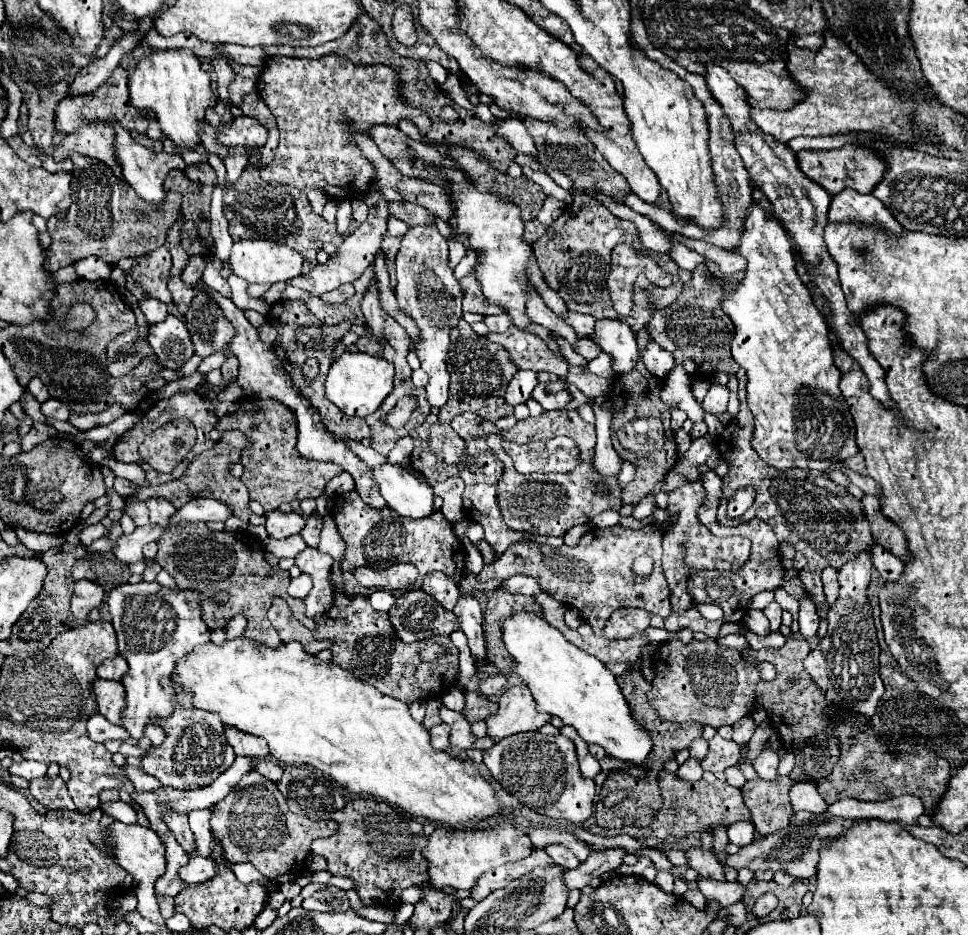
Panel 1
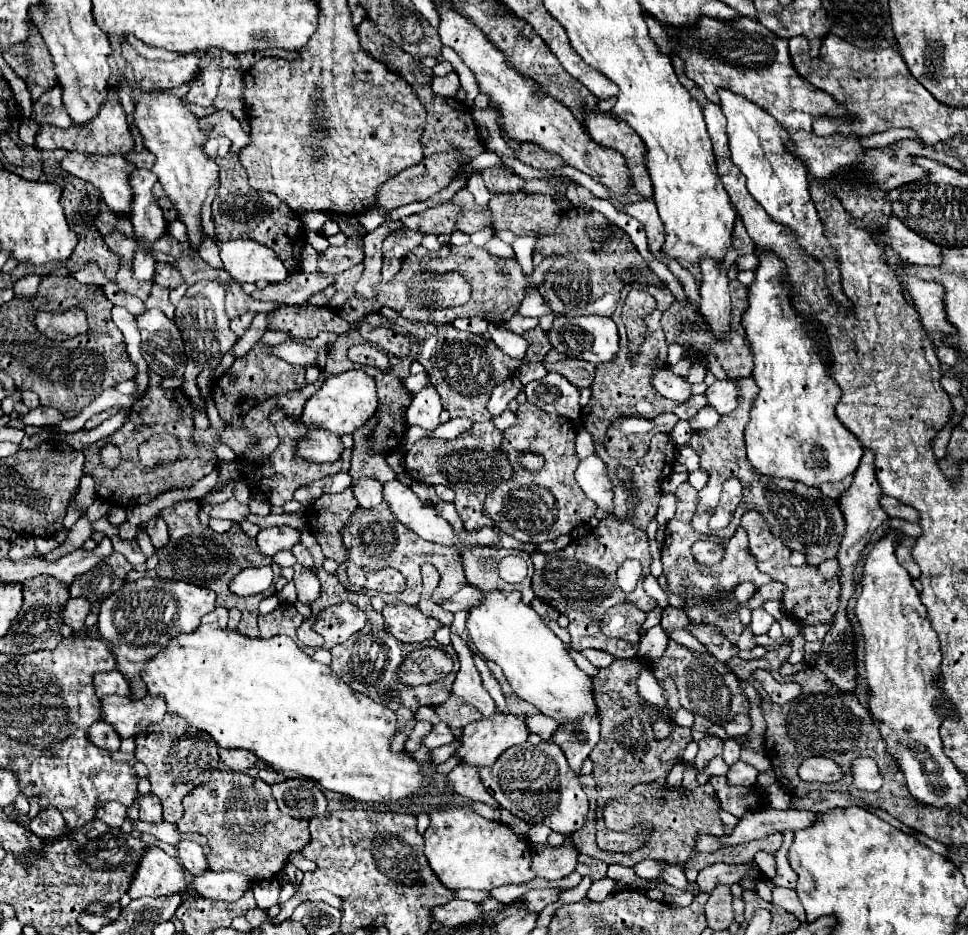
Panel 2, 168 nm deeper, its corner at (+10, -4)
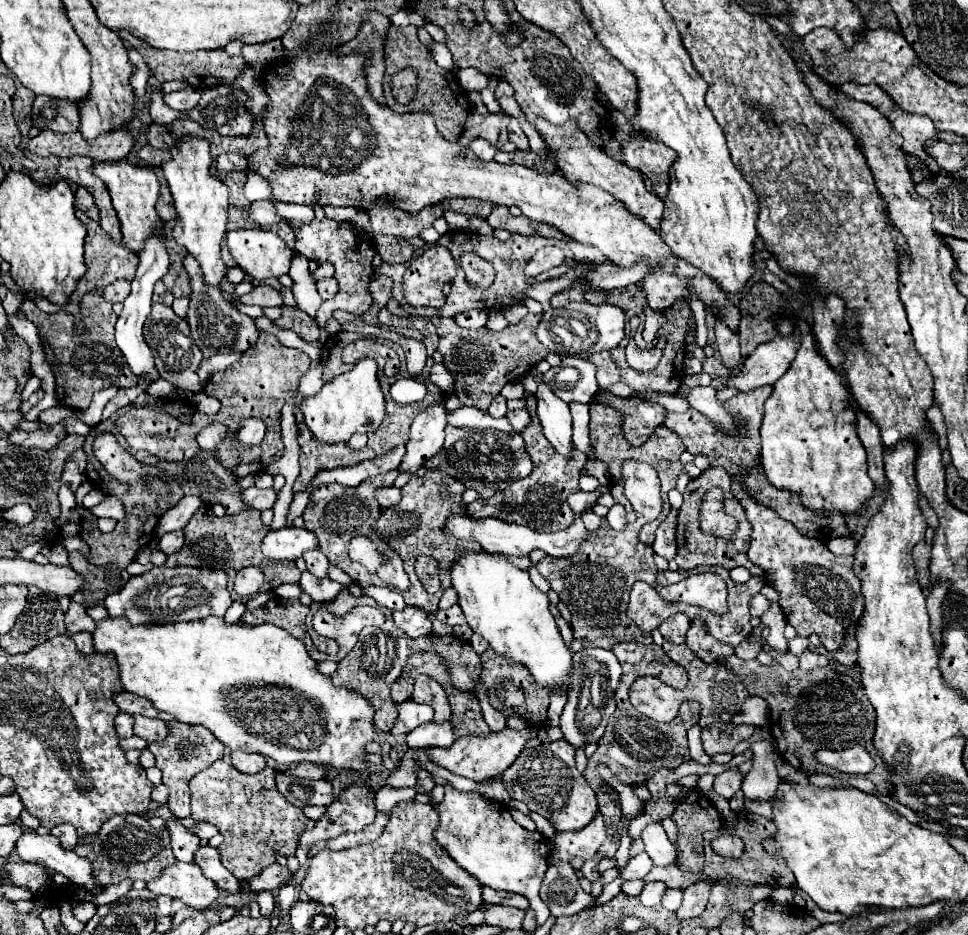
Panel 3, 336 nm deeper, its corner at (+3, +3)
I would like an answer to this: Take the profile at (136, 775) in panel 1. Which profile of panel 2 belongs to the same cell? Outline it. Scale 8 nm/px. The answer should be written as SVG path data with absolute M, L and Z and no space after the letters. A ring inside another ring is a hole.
M139 794L137 798L139 804L139 818L147 822L163 822L161 816L161 802L155 798L155 794Z

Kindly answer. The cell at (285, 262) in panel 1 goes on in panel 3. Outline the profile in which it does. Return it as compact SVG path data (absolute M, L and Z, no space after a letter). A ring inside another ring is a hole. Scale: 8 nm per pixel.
M228 231L226 245L236 263L258 281L286 275L294 259L294 251L274 231Z

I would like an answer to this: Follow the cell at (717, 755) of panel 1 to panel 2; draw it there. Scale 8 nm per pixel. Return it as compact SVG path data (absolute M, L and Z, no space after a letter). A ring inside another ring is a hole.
M703 736L699 740L699 752L697 752L697 758L695 758L695 768L699 772L703 772L707 768L707 764L721 754L721 748L723 748L723 742L715 736Z

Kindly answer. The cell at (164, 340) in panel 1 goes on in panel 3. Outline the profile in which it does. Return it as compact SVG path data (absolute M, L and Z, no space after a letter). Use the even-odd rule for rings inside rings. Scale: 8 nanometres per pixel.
M152 303L152 313L144 323L144 339L150 347L150 351L154 351L154 359L156 359L156 369L160 371L162 379L170 381L172 385L176 385L178 389L190 389L190 391L200 391L204 387L204 381L196 375L196 369L202 361L202 353L196 347L196 343L190 337L190 327L184 319L176 317L174 311L166 305L160 303Z

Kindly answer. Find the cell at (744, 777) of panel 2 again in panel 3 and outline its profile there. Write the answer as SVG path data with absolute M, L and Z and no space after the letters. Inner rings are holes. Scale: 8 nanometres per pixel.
M728 769L728 771L724 771L722 775L716 777L712 791L718 797L730 799L740 787L742 787L742 775L738 773L738 769Z

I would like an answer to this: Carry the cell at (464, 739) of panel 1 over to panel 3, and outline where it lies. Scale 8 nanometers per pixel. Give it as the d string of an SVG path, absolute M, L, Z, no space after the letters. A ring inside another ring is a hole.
M448 721L444 723L424 723L410 731L404 737L404 749L420 749L420 747L448 747L454 743L454 731Z

